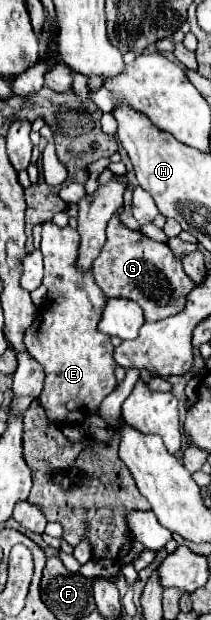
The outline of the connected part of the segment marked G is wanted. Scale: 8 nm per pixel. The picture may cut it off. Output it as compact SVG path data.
M118 212L112 216L106 228L106 244L96 258L94 280L106 296L130 298L144 310L146 322L158 322L184 310L184 298L194 288L194 282L184 274L178 258L172 256L168 244L156 242L142 232L126 228L118 220Z

